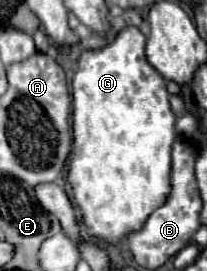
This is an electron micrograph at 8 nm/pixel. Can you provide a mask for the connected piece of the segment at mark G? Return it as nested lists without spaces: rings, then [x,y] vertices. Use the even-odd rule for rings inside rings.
[[[125,27],[113,43],[105,45],[99,51],[83,51],[79,57],[79,71],[73,75],[73,149],[69,155],[69,171],[67,171],[67,181],[71,183],[73,189],[73,197],[75,203],[81,211],[83,223],[87,227],[87,233],[95,239],[103,239],[111,245],[119,243],[123,237],[129,235],[129,231],[139,231],[141,223],[145,223],[145,219],[149,219],[149,215],[161,207],[161,203],[165,203],[165,199],[169,197],[169,171],[171,171],[171,147],[175,141],[175,115],[171,111],[169,105],[169,91],[165,87],[165,79],[161,77],[161,73],[149,65],[149,61],[145,59],[145,35],[137,29],[137,27]]]

